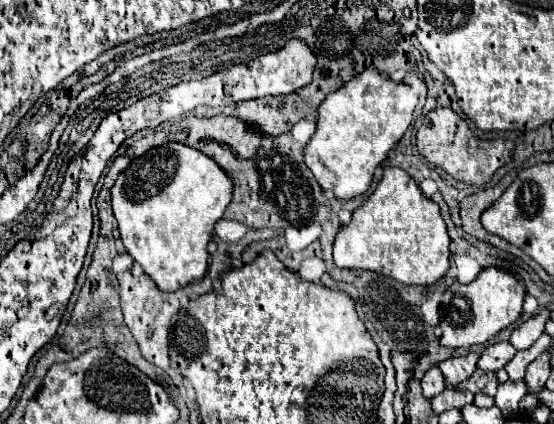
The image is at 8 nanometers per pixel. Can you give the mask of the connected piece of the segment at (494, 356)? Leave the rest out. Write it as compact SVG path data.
M498 342L494 346L488 346L480 360L478 360L478 368L484 372L498 372L502 370L512 358L516 356L516 348L510 342Z

